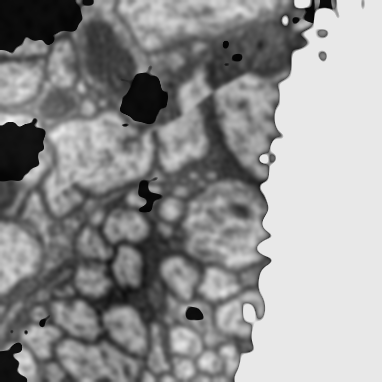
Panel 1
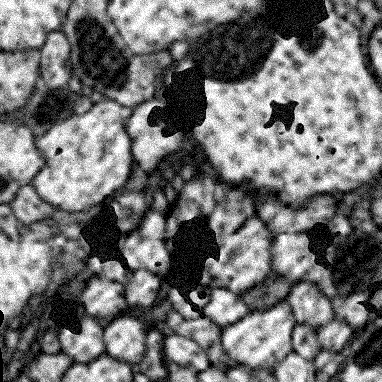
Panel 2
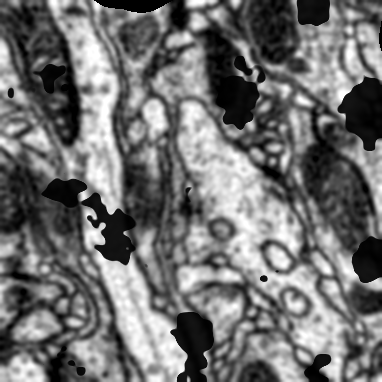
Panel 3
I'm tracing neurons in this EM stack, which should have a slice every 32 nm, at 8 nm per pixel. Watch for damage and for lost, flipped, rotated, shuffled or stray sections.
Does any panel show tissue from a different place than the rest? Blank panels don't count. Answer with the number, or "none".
3

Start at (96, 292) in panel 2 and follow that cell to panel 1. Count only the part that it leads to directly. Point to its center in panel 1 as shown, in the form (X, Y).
(92, 279)

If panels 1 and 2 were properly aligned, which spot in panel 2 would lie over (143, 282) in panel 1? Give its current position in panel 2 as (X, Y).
(153, 302)

